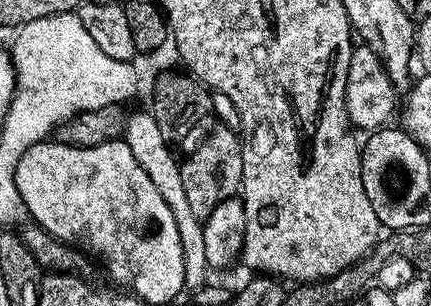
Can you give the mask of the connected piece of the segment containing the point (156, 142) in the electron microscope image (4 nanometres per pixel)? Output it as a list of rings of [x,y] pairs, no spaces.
[[[131,111],[126,117],[124,139],[128,150],[136,157],[136,162],[144,166],[144,174],[152,178],[152,186],[160,190],[160,198],[168,202],[168,210],[172,210],[172,218],[176,218],[176,230],[180,230],[180,250],[184,250],[184,278],[186,288],[193,290],[207,283],[206,272],[211,271],[208,258],[204,255],[204,230],[203,221],[192,214],[192,206],[188,203],[188,197],[184,194],[184,178],[179,157],[174,157],[171,141],[160,134],[160,126],[156,118],[149,112]]]

